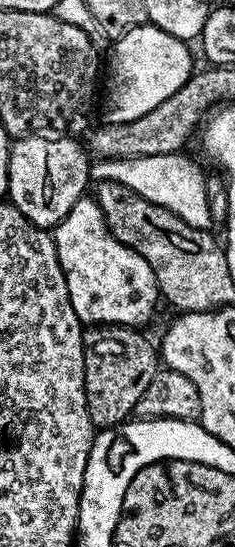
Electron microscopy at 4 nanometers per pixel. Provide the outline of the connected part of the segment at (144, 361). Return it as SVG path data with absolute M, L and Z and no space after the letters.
M92 326L83 333L82 347L84 348L84 392L86 393L86 403L88 404L88 416L90 422L95 428L105 428L108 426L118 426L121 422L127 421L133 415L137 402L140 396L144 396L144 392L148 388L148 384L152 384L152 380L158 375L160 369L160 354L148 339L142 335L143 331L138 328L131 328L129 326Z

